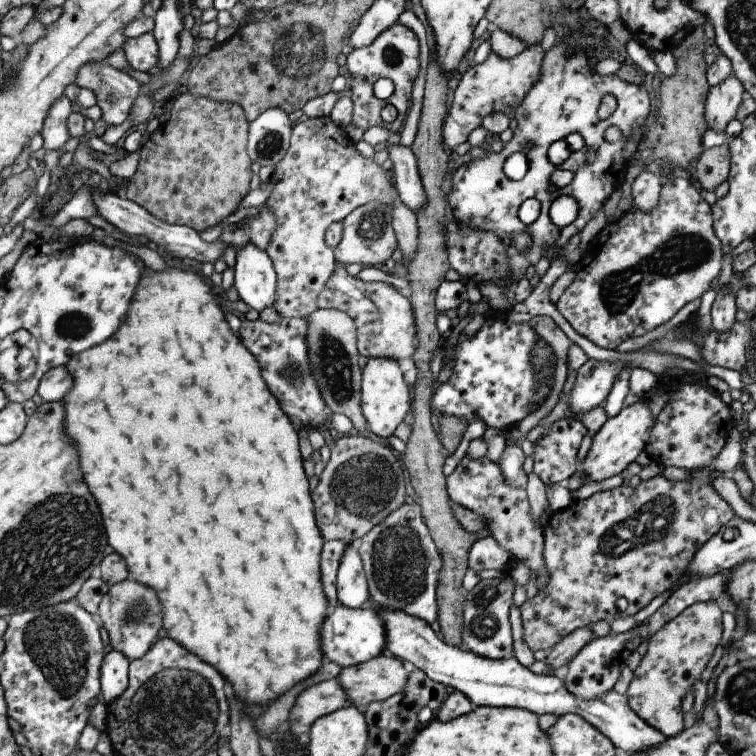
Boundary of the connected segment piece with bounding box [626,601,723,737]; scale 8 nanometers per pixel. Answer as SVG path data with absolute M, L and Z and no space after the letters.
M716 601L695 602L667 622L648 640L648 650L634 670L627 692L629 707L665 737L678 736L684 728L682 697L700 678L722 638L722 610Z

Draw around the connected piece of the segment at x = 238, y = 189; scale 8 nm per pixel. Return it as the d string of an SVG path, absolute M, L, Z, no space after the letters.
M192 92L181 94L176 98L170 111L169 117L159 124L159 126L152 133L146 143L141 146L139 150L139 163L136 169L136 174L128 181L125 186L123 196L143 206L151 215L157 219L167 222L171 225L186 225L197 232L204 230L209 226L214 226L220 222L224 222L227 216L230 216L236 211L240 201L250 192L253 187L251 178L253 177L252 161L250 155L247 153L247 136L249 131L249 120L245 115L245 110L240 103L231 103L228 101L215 101L208 97L196 96Z

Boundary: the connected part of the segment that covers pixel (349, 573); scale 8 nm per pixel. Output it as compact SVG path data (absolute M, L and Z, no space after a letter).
M358 542L345 548L337 570L337 597L340 604L359 609L370 602L367 576L363 567Z

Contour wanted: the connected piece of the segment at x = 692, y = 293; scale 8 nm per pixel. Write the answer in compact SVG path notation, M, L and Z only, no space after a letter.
M687 179L664 180L657 207L653 211L630 210L607 223L597 243L592 244L575 264L576 276L562 292L555 306L570 326L596 346L616 350L622 341L642 336L670 318L685 304L710 290L714 278L722 270L723 254L715 235L711 205L702 198L700 190Z

